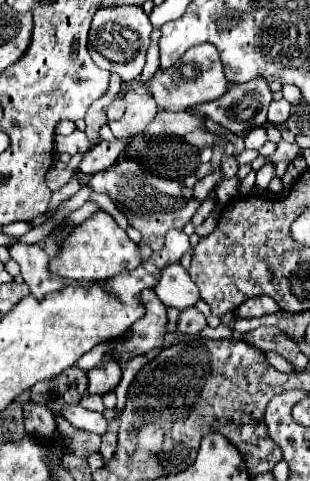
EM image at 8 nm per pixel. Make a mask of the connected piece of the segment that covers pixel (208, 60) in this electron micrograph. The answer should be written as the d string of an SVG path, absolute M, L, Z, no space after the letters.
M198 45L198 47L190 47L182 59L178 63L174 63L168 69L158 69L148 81L142 83L148 93L154 97L156 105L162 111L184 111L188 107L200 105L200 103L208 103L218 99L220 95L226 93L228 83L224 81L224 71L222 71L222 63L220 63L220 55L216 51L214 45Z

